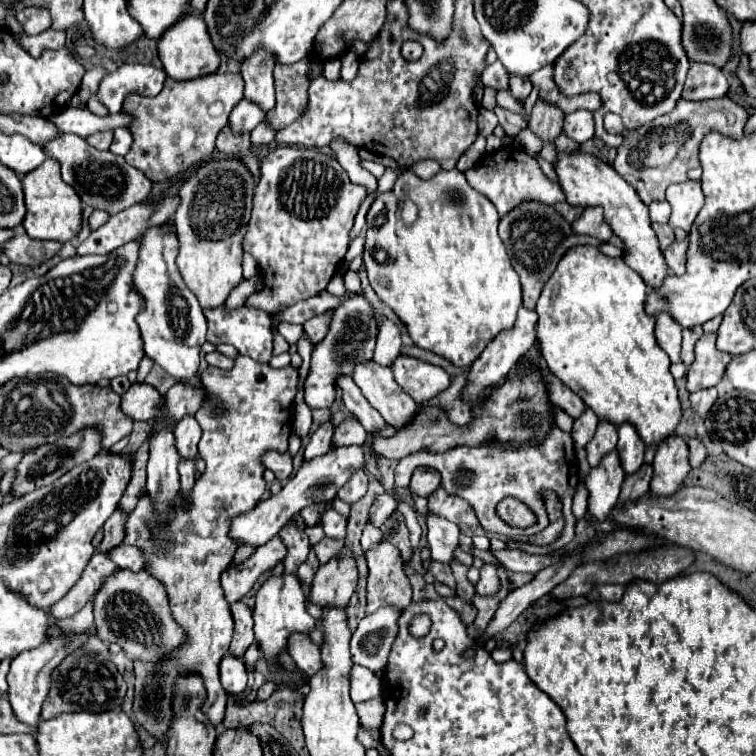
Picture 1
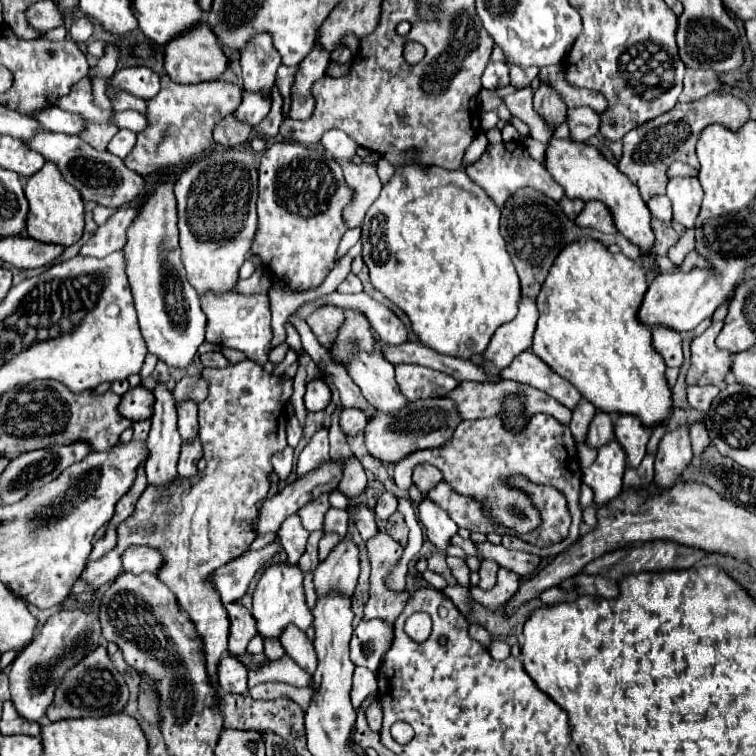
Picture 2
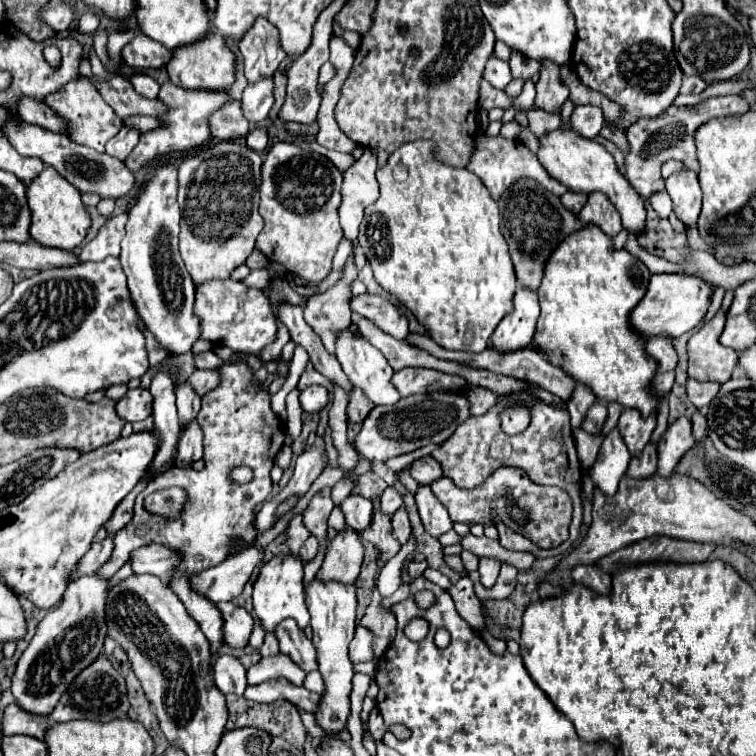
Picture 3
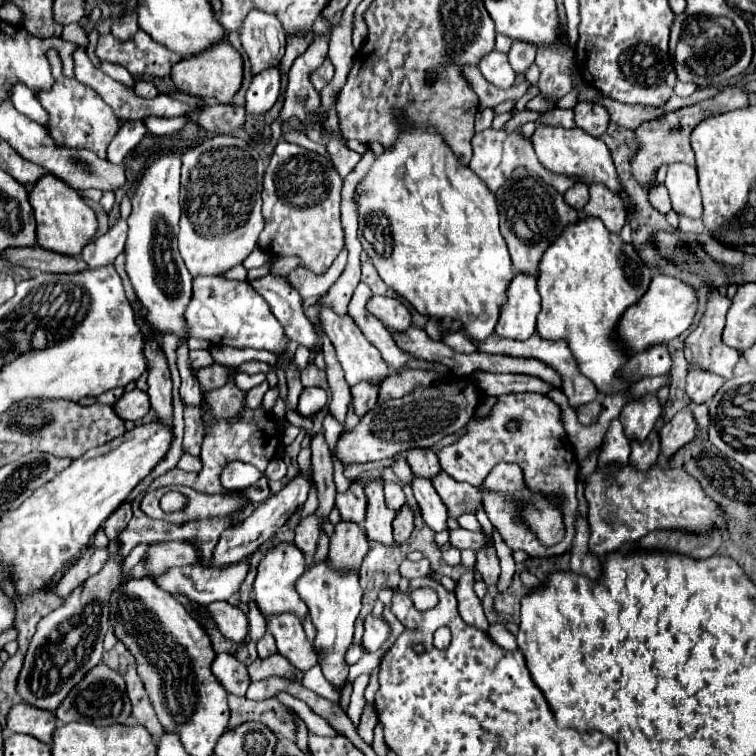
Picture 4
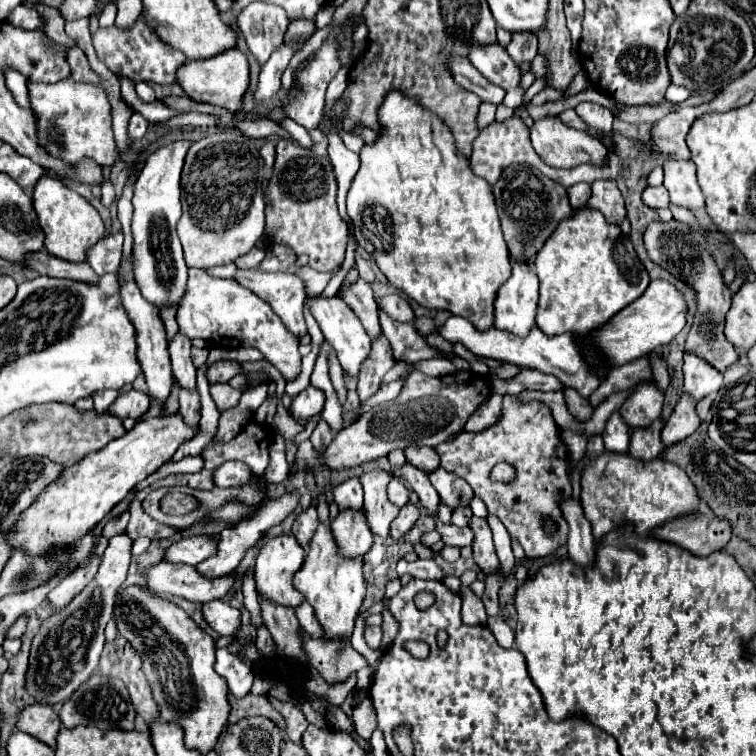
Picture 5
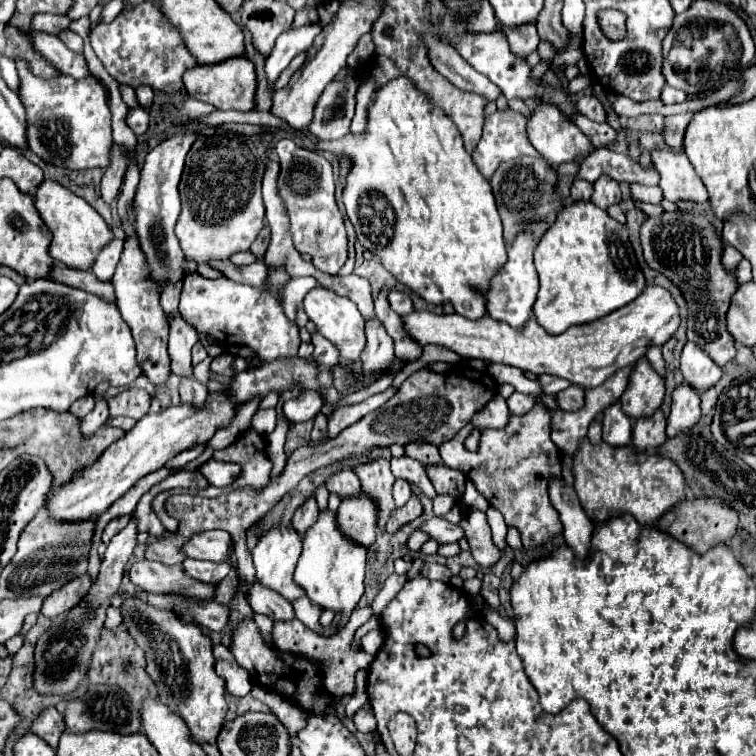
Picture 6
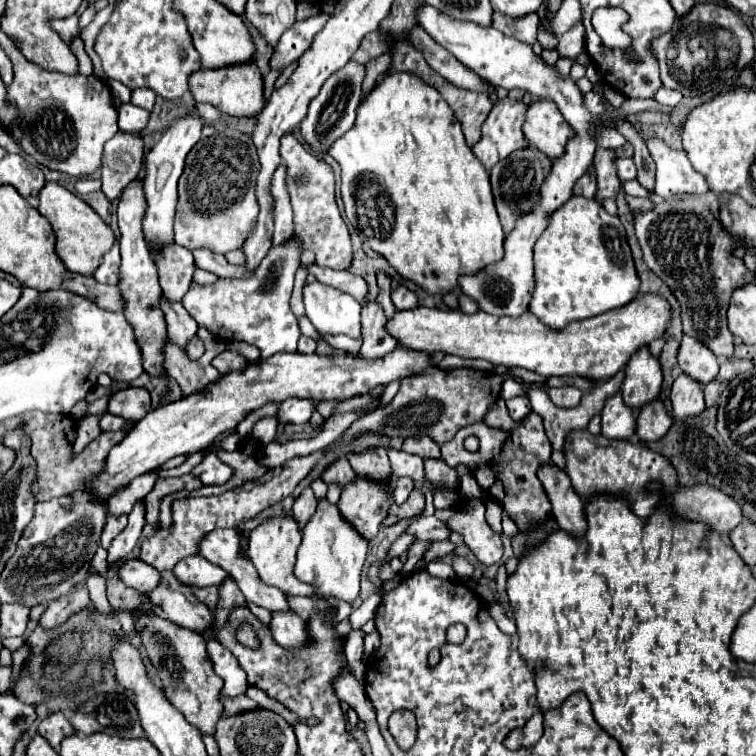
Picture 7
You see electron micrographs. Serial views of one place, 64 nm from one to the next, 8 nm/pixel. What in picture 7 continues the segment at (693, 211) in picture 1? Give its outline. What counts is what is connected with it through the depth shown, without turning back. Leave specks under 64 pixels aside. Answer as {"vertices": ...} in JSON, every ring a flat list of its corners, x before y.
{"vertices":[[660,138,646,140,648,152,656,162,656,188,654,192,662,198,672,194,706,194,706,178,694,170,684,150,666,146]]}

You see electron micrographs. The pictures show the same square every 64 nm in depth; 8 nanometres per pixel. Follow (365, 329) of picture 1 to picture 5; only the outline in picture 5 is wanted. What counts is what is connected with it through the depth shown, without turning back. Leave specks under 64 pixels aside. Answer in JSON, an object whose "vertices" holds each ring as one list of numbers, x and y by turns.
{"vertices":[[302,390,288,406,290,416,294,416,298,420,308,420,308,418,320,414,322,408,324,408,324,392,322,390]]}

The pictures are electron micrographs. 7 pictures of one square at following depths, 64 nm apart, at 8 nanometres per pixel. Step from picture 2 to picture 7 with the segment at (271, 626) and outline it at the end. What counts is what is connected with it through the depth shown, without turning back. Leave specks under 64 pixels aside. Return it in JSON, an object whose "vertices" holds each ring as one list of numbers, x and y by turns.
{"vertices":[[272,516,272,518,266,518,260,526,256,526,256,528,250,532,248,544,250,544,250,546,248,546,248,556,252,558,254,566,258,568,260,578,262,578,266,584,280,588,284,594,308,596,308,598,312,598,312,600,322,600,322,602,326,602,328,606,336,607,337,614,336,618,334,618,334,625,351,615,353,612,351,604,334,597,322,598,322,596,314,596,314,588,310,588,310,584,300,582,300,580,294,576,296,550,298,550,298,546,300,546,300,524,298,524,292,516]]}

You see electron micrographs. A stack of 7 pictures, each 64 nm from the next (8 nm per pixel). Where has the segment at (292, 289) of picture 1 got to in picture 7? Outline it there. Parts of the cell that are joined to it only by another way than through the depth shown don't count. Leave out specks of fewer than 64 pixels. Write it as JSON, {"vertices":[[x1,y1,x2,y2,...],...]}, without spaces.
{"vertices":[[294,134,282,136,280,156,288,166,288,192,294,208,294,232,302,238,302,246,316,254,318,266,328,266,332,270,346,270,352,262,352,246,348,228,340,216,334,200,334,174,332,168,306,152]]}

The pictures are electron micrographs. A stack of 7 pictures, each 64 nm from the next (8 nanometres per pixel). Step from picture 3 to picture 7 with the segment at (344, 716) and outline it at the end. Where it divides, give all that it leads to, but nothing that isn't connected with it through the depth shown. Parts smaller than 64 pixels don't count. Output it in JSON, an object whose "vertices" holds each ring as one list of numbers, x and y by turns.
{"vertices":[[320,498,314,516,302,528,302,544,298,548,294,574,298,580,316,586,318,594,322,596,336,596,340,600,352,602,360,592,360,572,366,560,366,548,368,540,344,520,338,506,330,504,326,498]]}

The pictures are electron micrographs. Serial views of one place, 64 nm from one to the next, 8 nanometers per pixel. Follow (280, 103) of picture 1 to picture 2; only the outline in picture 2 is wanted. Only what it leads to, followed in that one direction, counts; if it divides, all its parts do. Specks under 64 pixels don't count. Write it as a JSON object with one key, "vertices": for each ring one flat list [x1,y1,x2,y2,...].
{"vertices":[[280,66,278,68,278,74,276,74,276,84,278,84,278,88,280,88,280,92,282,92,282,96,284,96,284,118,288,118,288,106,290,106,290,88,292,88,292,84,294,84,294,74,296,74,296,70,298,68,294,68,294,66]]}

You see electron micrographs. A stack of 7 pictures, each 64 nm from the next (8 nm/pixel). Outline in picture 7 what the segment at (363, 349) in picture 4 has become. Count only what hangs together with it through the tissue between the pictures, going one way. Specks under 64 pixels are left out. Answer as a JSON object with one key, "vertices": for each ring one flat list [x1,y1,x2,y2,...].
{"vertices":[[312,282,304,286,304,308,318,332,360,336,360,302,354,296]]}

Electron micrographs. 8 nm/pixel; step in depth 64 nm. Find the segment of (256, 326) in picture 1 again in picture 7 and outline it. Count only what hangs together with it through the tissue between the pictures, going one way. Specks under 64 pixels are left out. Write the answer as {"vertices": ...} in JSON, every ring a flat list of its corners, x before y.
{"vertices":[[292,236,288,242,270,248,268,256,256,268,254,276,246,280,220,278,208,286,192,284,182,302,198,326,210,330,214,336,226,342,244,340,260,348,262,358,270,358,276,352,294,352,300,338,300,328,288,302,292,296,294,274,300,266,300,254,302,240,298,240,298,236]]}

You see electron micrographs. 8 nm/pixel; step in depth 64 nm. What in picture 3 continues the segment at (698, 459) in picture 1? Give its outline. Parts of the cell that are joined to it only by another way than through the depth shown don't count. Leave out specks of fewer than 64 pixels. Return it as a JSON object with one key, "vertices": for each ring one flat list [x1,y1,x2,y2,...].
{"vertices":[[702,412,692,414,692,426,694,426,694,438,702,440,706,434,706,416]]}

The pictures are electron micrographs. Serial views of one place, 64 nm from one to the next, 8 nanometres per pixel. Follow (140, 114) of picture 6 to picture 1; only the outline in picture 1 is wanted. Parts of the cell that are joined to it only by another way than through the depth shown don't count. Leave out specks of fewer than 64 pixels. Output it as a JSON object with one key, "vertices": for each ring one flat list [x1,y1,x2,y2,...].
{"vertices":[[116,128,114,140,110,144,110,152,118,154,118,156,126,156,130,146,132,146,132,134,128,132,128,128]]}

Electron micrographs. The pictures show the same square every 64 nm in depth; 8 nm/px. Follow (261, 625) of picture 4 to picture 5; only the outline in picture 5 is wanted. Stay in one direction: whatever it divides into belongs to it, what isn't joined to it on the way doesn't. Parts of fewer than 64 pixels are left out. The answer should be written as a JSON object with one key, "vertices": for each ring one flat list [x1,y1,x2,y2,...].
{"vertices":[[252,572,242,576,242,594,244,594,244,606,252,612,252,624,260,626,262,624,262,616,260,616,258,592,256,592,256,584,254,584,254,578,252,578]]}

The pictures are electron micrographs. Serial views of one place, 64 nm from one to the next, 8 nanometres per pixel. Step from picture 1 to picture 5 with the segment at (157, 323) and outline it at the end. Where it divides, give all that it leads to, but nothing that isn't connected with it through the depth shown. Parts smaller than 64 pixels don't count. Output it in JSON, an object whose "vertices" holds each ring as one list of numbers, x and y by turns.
{"vertices":[[176,140,154,150,134,188,134,218,132,218,132,262,134,262,134,278,146,296,148,302,158,306,160,310,168,304,178,304,186,290,188,266,182,256,182,246,176,234,176,222,180,218,180,172,184,166,184,156,190,148,188,140]]}

